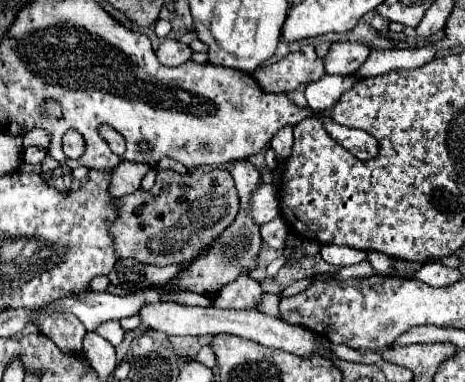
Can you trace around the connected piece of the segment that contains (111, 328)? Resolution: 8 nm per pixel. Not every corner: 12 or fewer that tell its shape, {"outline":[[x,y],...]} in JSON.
{"outline":[[107,321],[95,333],[117,347],[124,337],[119,321]]}

